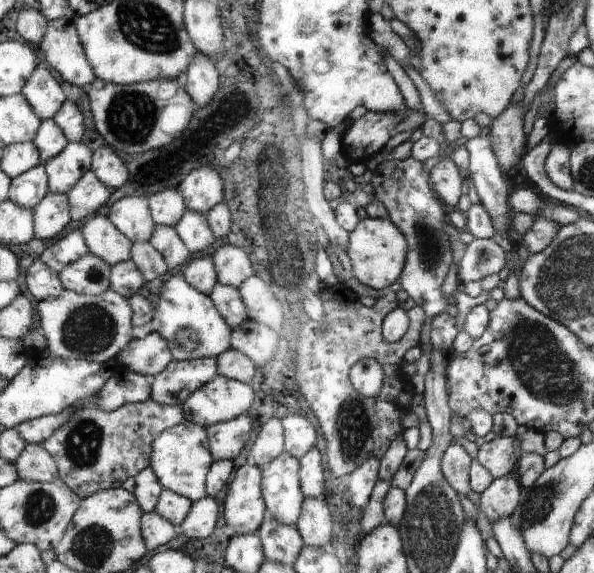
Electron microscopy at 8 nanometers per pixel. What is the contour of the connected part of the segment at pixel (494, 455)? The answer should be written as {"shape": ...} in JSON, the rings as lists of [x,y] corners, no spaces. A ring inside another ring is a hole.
{"shape":[[[497,436],[490,442],[479,442],[477,460],[493,479],[506,477],[515,472],[521,447],[519,439],[514,436]]]}

